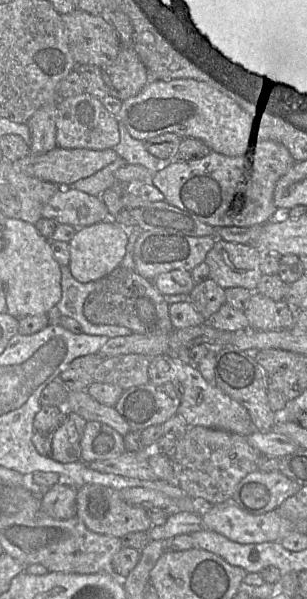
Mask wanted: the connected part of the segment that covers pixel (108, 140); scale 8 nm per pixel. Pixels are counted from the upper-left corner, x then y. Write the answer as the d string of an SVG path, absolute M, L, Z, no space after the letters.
M82 93L56 102L56 145L64 149L114 149L120 141L118 120L103 106L100 99Z

